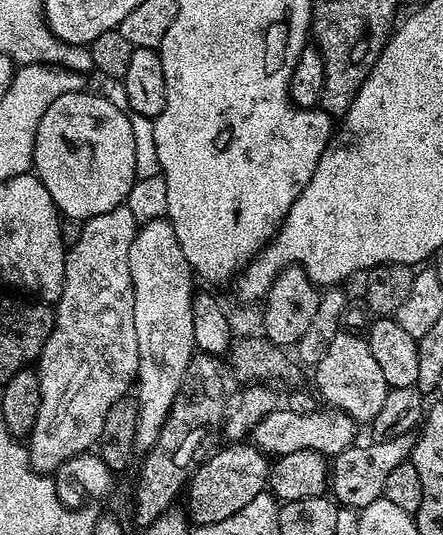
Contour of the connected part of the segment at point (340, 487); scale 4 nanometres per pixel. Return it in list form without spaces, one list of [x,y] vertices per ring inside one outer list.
[[[403,434],[397,438],[372,440],[369,446],[353,444],[350,448],[346,448],[341,454],[335,455],[330,462],[331,497],[341,507],[357,512],[374,504],[374,500],[383,495],[391,470],[411,459],[415,444],[416,439],[412,434]]]

